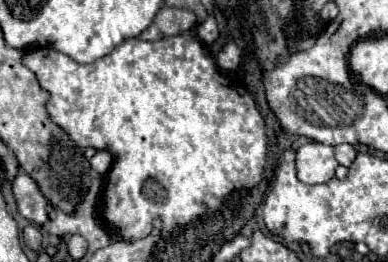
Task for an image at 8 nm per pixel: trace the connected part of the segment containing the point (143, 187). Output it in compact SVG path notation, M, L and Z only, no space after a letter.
M179 34L157 42L131 38L93 64L77 64L51 48L39 48L23 56L23 64L35 72L39 86L49 92L47 112L80 149L107 150L115 156L103 191L101 216L125 242L153 232L153 220L161 218L161 236L177 226L217 212L233 192L251 192L263 178L267 160L265 120L252 95L217 70L203 44L191 34Z

